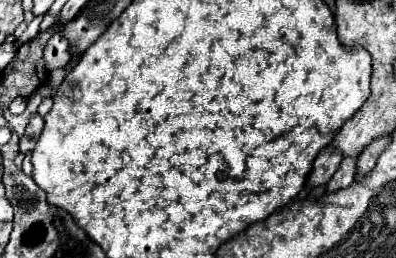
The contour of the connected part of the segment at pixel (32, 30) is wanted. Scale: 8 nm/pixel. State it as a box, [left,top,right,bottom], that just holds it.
[16,17,42,45]

